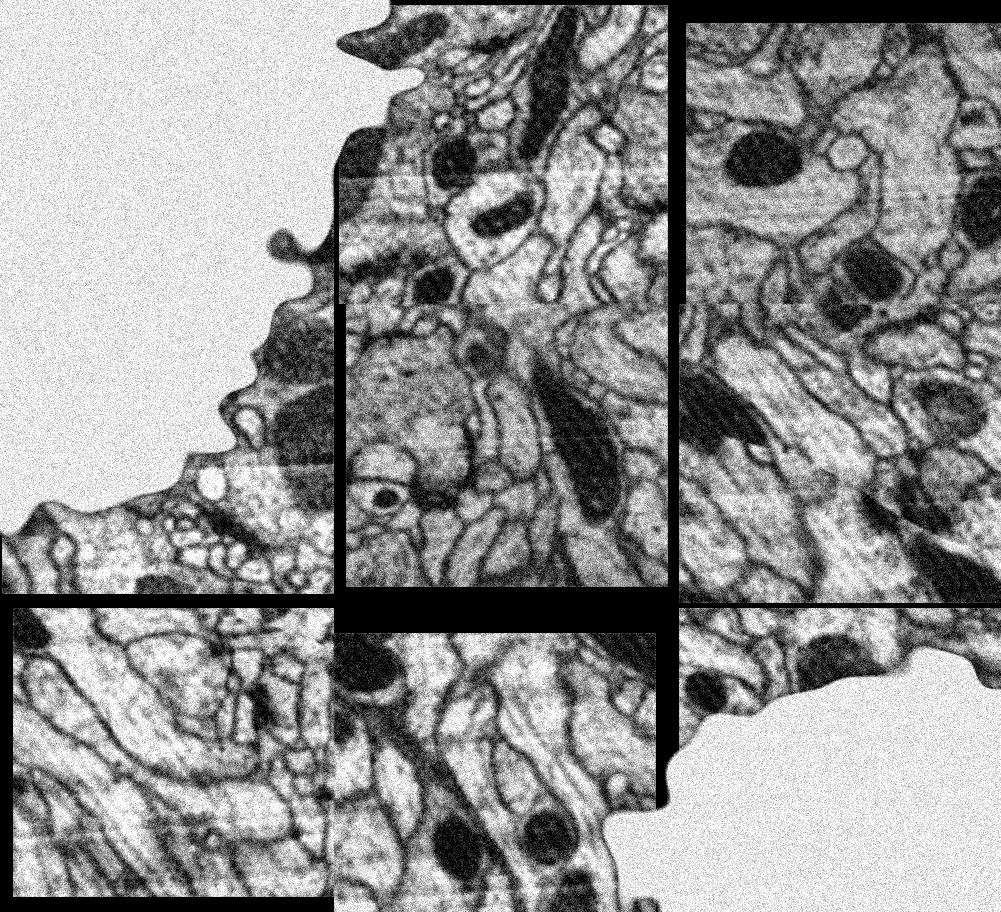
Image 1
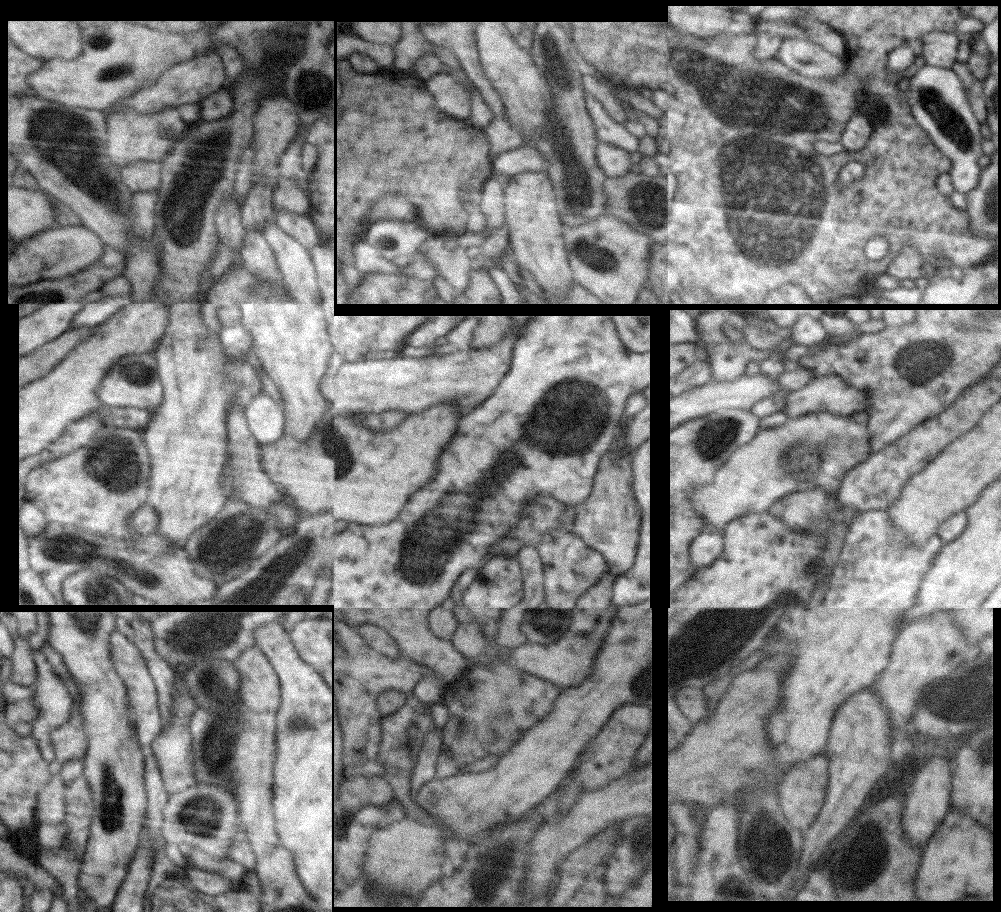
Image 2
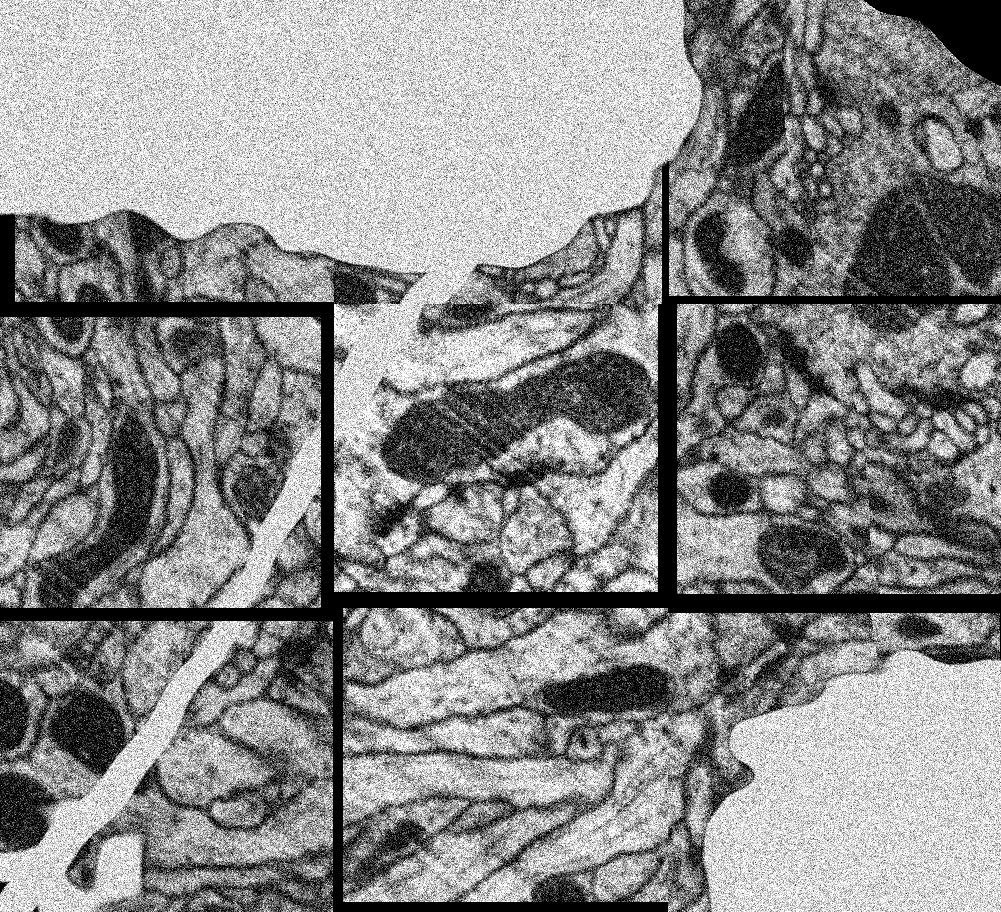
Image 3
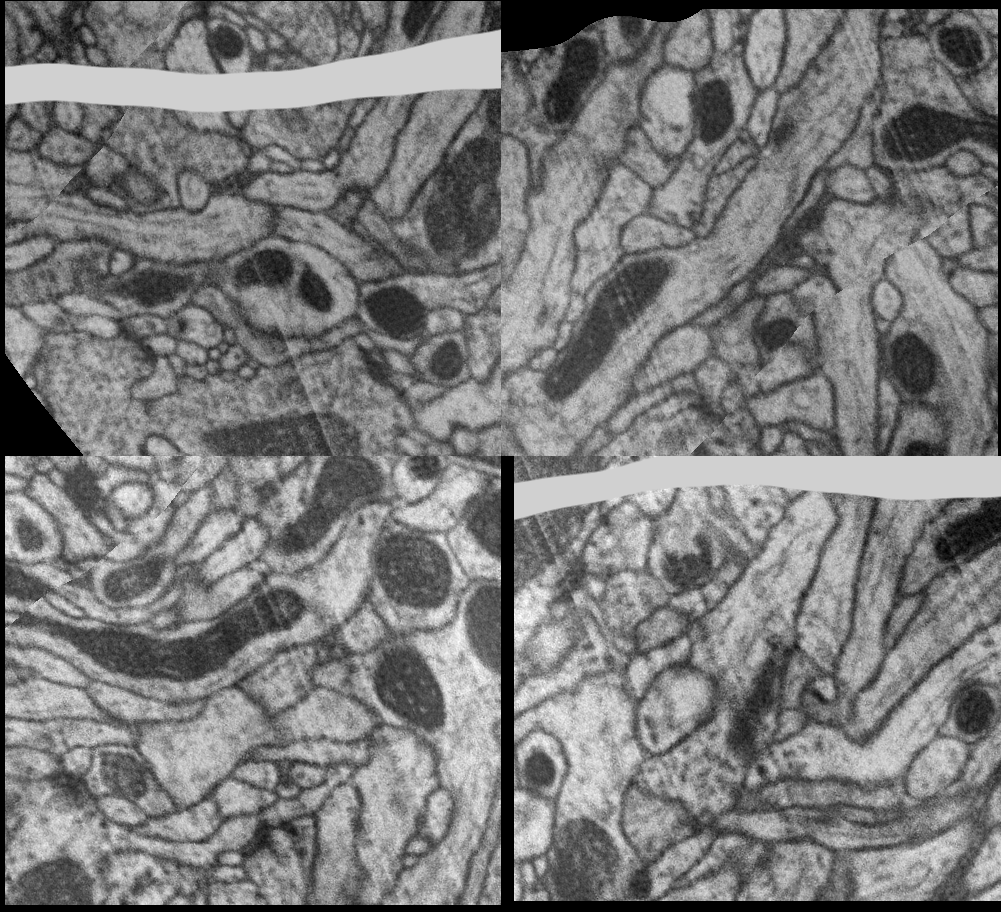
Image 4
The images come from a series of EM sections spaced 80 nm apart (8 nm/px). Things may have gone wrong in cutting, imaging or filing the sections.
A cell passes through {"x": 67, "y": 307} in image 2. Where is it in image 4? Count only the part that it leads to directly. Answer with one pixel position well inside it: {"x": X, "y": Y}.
{"x": 765, "y": 44}

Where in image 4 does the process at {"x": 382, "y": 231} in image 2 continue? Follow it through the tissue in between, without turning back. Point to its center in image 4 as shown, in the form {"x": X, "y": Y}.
{"x": 230, "y": 47}

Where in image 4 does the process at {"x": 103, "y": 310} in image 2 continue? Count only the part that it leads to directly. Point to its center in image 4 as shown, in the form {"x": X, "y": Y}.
{"x": 759, "y": 127}

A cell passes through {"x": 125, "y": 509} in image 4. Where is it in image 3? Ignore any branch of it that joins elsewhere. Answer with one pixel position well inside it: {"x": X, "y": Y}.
{"x": 5, "y": 407}

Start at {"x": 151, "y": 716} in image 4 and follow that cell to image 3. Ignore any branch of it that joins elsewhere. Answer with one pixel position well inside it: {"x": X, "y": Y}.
{"x": 182, "y": 485}

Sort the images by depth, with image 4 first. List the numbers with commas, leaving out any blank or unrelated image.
4, 3, 1, 2

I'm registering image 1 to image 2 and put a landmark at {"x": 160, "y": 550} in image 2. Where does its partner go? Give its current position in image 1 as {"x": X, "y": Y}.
{"x": 940, "y": 289}

